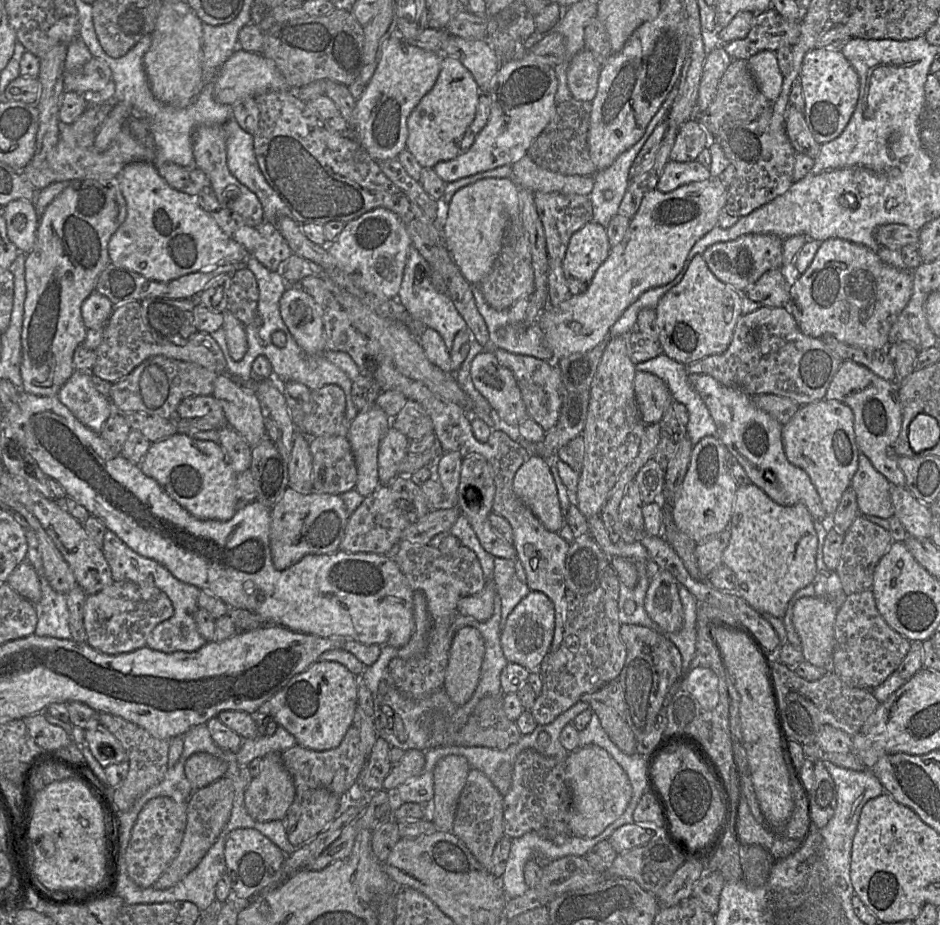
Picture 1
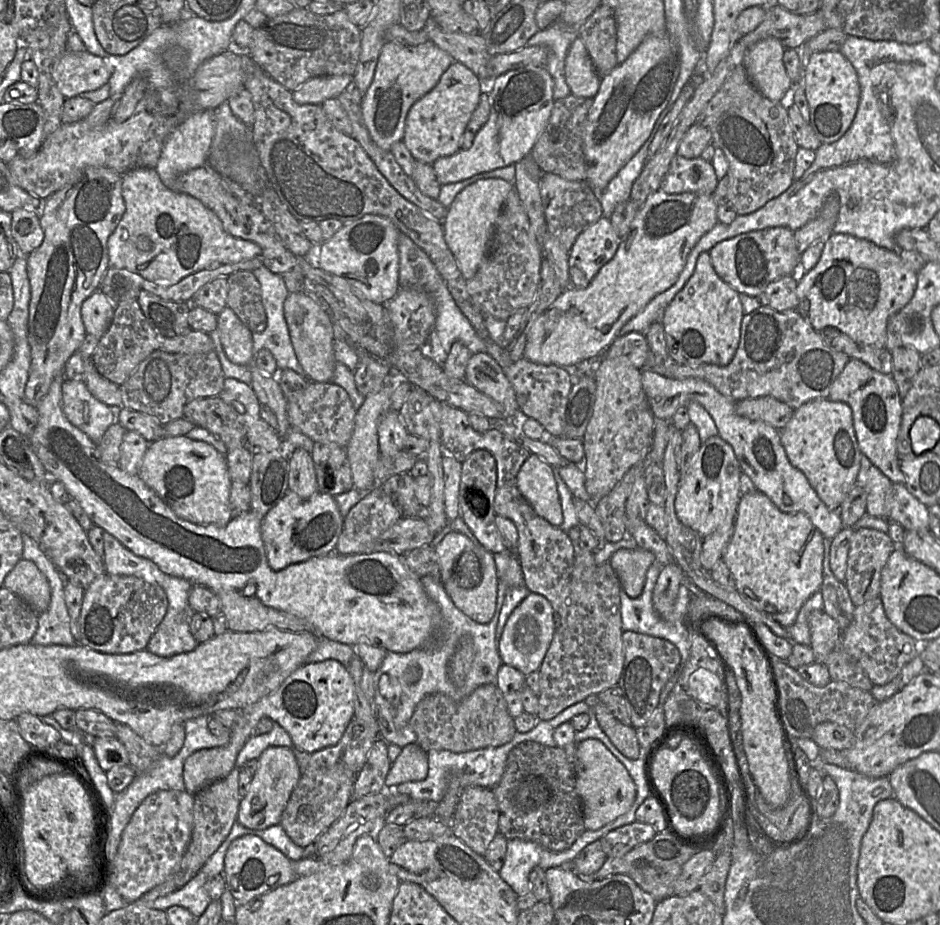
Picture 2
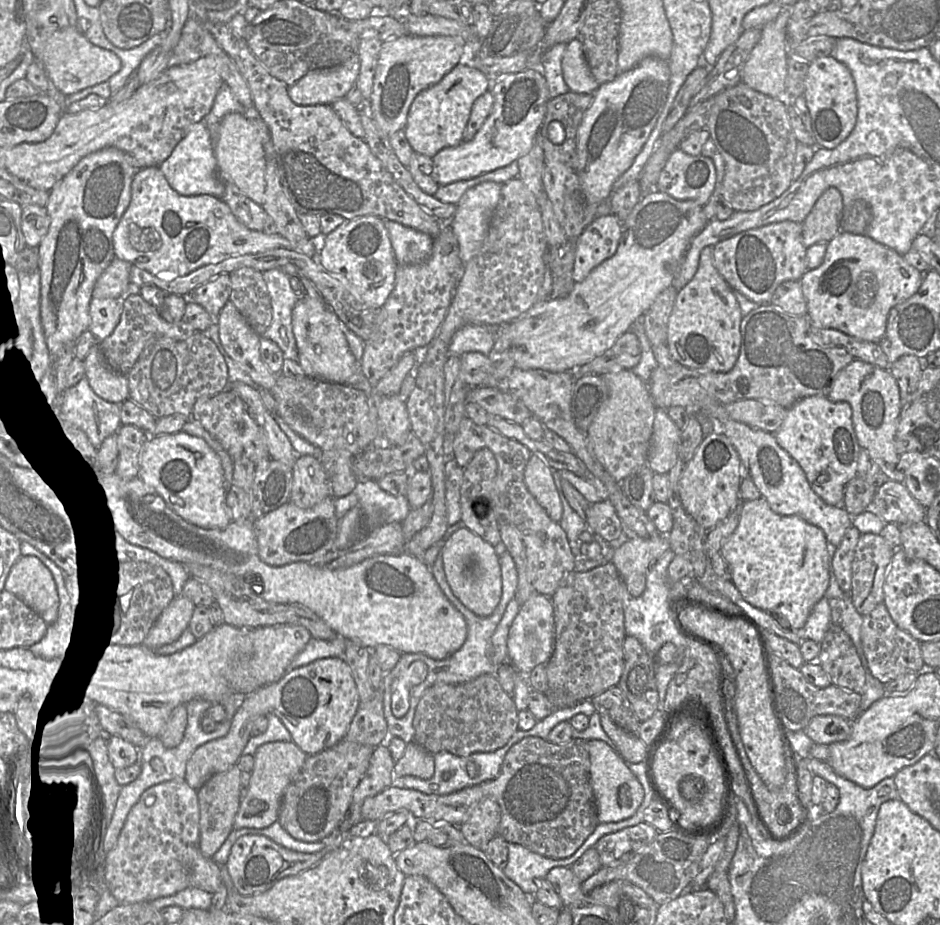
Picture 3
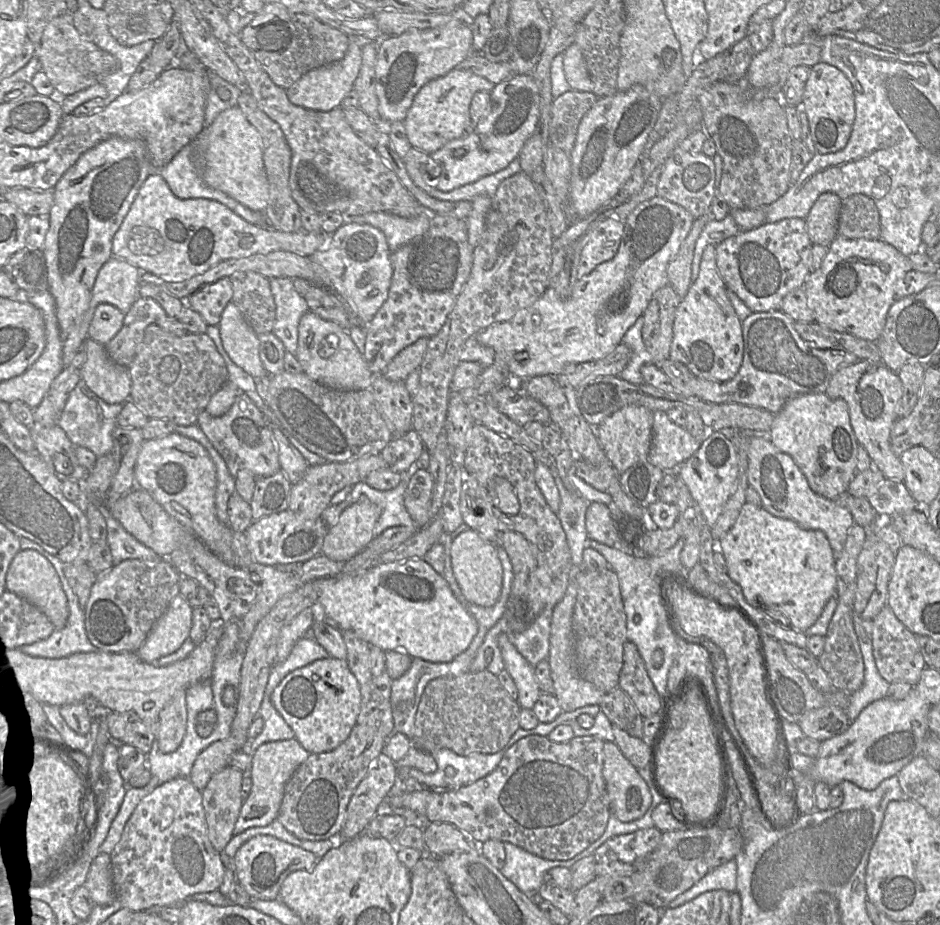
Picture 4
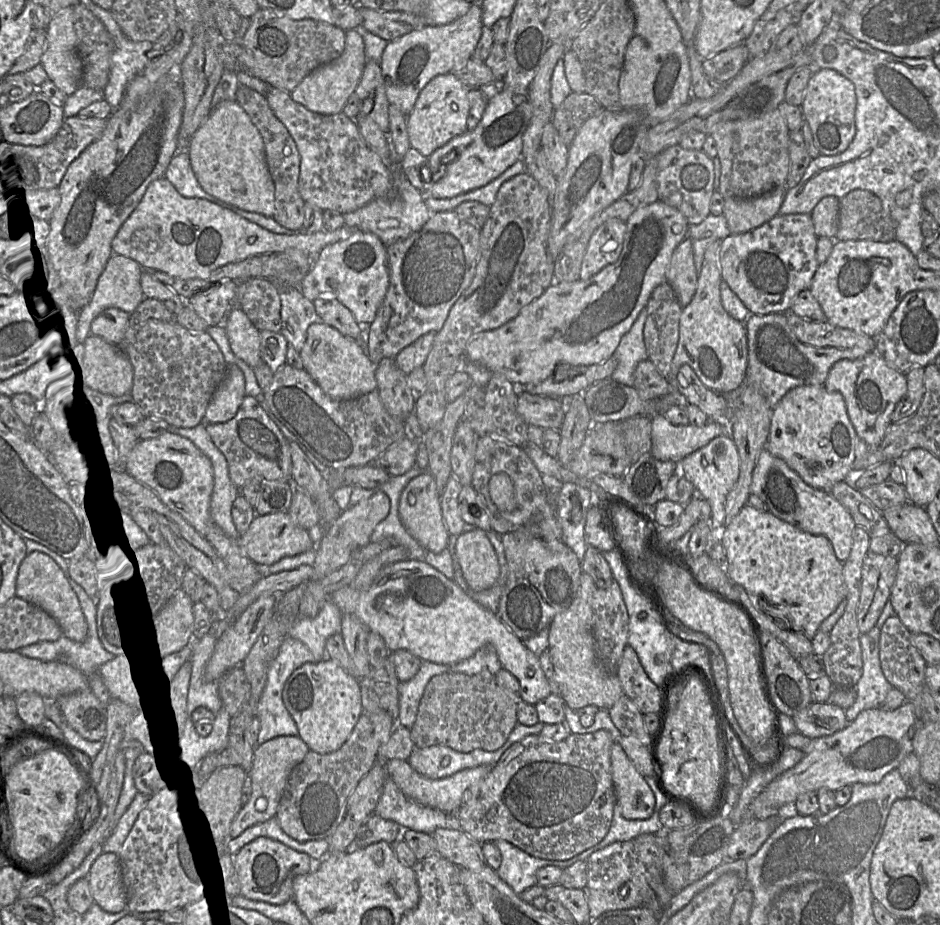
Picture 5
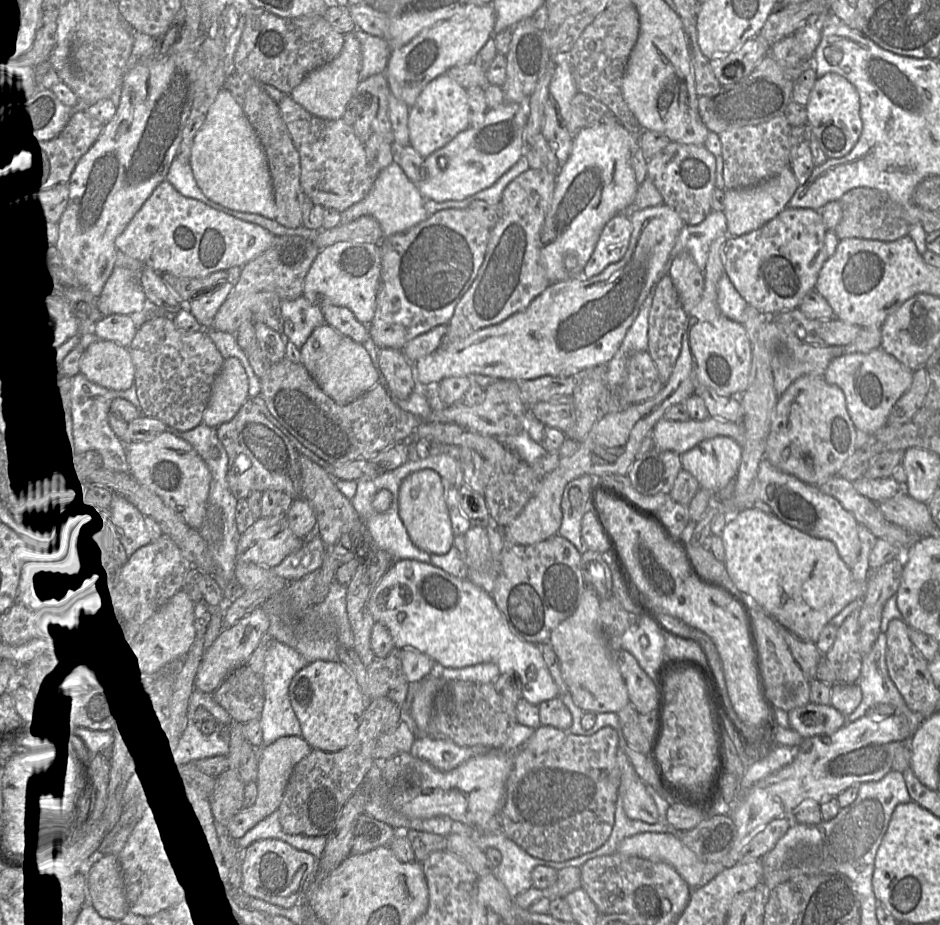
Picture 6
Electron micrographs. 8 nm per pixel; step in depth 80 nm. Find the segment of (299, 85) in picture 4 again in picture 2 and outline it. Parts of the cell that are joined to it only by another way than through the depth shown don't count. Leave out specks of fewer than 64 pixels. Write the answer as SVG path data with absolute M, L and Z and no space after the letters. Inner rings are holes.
M351 75L313 77L292 91L292 97L298 104L321 105L327 99L337 98L353 79Z

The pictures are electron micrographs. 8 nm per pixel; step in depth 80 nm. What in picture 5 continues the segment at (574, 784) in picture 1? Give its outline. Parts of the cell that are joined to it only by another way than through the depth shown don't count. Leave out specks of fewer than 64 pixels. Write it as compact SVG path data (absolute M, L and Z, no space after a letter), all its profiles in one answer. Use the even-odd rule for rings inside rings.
M618 742L611 746L610 761L613 788L622 816L627 820L650 818L655 797Z

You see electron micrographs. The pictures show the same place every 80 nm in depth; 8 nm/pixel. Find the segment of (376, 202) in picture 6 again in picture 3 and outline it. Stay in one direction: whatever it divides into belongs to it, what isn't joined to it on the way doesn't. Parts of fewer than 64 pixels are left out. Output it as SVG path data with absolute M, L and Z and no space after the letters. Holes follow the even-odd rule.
M383 220L398 265L424 262L431 254L433 238L390 220Z

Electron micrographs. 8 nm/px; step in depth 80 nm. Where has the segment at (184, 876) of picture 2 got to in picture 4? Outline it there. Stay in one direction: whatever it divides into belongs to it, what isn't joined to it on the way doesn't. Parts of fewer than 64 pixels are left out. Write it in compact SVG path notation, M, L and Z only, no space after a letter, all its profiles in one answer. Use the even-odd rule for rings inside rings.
M226 767L214 774L202 791L208 837L219 853L234 835L235 823L243 804L243 776L239 769Z

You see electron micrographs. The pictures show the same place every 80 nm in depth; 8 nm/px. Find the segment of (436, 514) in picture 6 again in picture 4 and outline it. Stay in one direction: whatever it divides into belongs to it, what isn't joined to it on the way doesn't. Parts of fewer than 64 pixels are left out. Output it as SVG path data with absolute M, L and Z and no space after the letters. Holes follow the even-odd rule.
M417 469L411 476L404 494L404 505L417 529L425 527L431 520L430 507L433 477L428 469Z

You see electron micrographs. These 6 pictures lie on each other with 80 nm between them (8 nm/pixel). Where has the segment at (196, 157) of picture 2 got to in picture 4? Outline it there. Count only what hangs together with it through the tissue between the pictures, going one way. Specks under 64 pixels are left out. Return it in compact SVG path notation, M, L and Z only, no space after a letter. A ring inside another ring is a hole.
M189 143L163 166L160 174L173 194L180 199L205 198L227 206L247 222L271 227L264 212L253 211L227 194L209 187L199 175L193 162L193 145Z

